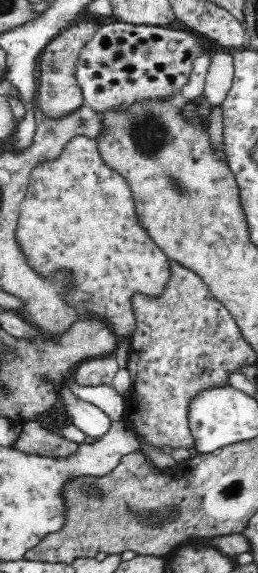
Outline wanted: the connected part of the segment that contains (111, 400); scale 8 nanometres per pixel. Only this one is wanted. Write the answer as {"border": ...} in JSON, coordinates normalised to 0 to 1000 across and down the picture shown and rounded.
{"border":[[[295,665],[260,667],[267,681],[314,700],[395,714],[442,736],[469,735],[481,714],[481,689],[430,672],[306,672]]]}

